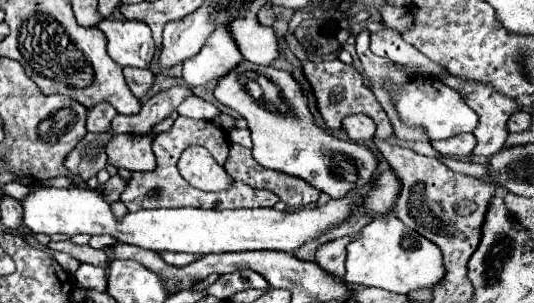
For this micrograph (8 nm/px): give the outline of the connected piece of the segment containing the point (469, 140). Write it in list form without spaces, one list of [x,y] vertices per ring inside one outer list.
[[[461,134],[461,136],[453,136],[449,140],[439,140],[439,142],[433,144],[433,148],[437,152],[441,152],[443,156],[457,156],[457,158],[461,158],[461,156],[467,156],[467,154],[473,152],[475,142],[477,140],[475,140],[473,134]]]

